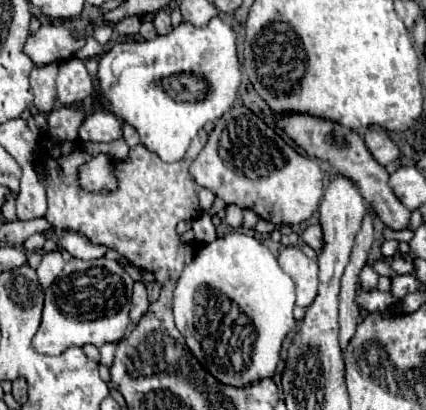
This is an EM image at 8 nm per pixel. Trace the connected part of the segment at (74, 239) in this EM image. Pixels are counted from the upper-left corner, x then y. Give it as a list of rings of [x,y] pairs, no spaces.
[[[67,232],[61,240],[63,248],[75,256],[75,258],[81,258],[81,260],[95,260],[95,258],[103,258],[109,248],[101,246],[101,244],[93,244],[89,242],[83,234],[75,234],[75,232]]]

